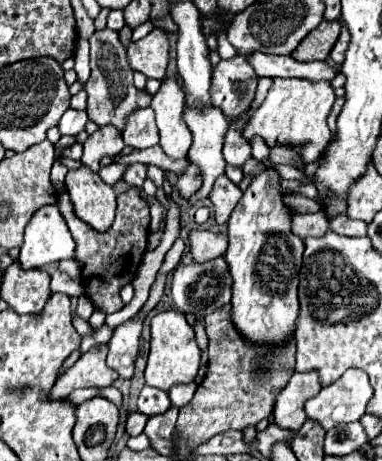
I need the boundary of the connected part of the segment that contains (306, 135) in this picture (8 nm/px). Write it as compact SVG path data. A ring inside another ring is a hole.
M274 78L266 100L250 118L242 136L246 136L246 140L250 140L252 136L262 136L268 146L304 144L306 148L302 150L302 154L304 154L302 160L306 164L310 164L318 158L318 154L332 140L332 132L326 124L326 118L332 110L334 100L336 100L336 94L328 80L312 82L306 78Z

